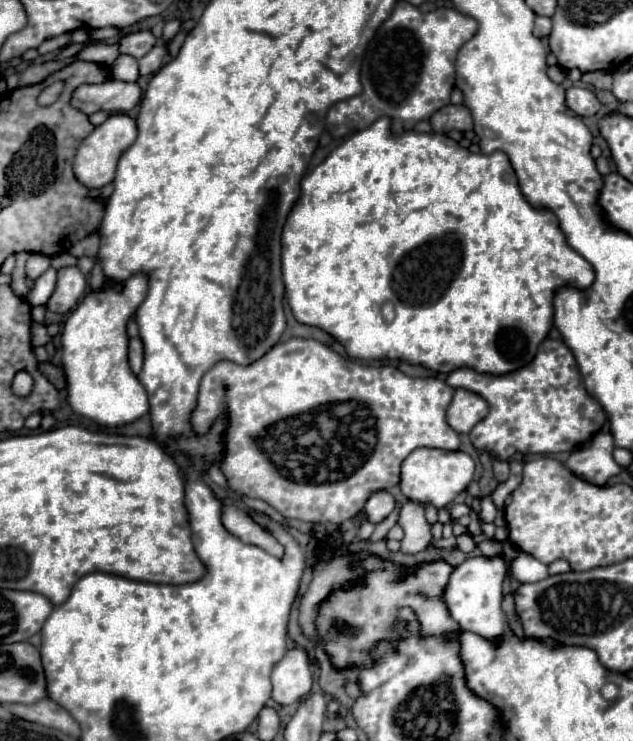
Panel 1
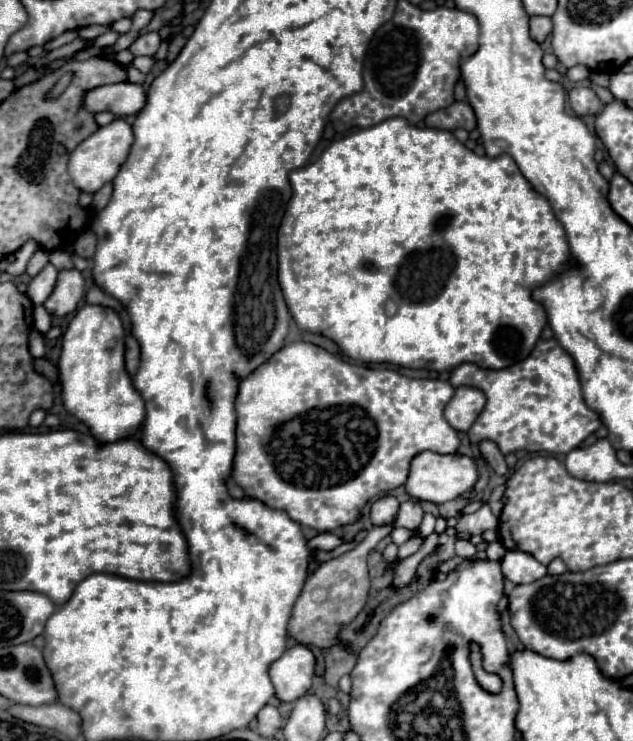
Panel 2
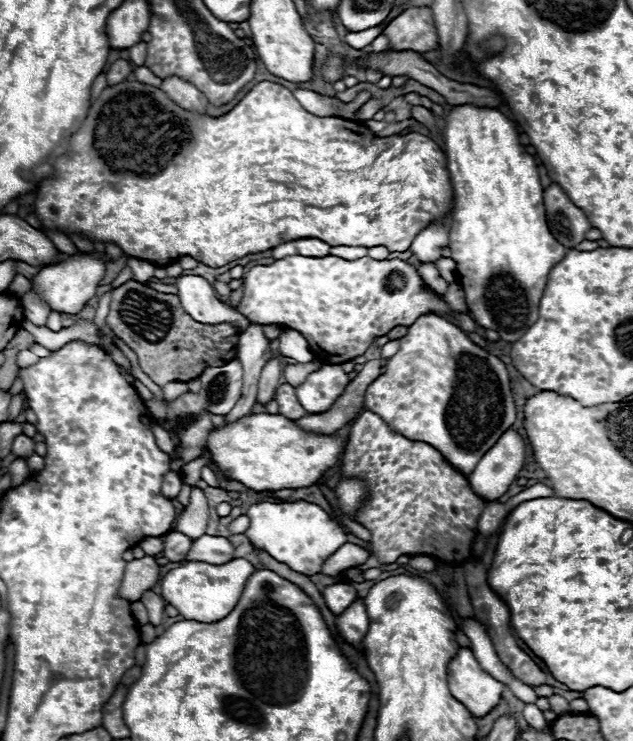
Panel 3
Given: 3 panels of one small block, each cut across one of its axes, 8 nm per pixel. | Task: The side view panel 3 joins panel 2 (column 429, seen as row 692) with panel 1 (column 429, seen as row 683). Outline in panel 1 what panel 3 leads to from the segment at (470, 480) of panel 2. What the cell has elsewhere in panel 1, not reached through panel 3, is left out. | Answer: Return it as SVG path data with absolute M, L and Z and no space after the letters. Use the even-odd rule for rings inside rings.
M418 448L404 462L400 470L400 490L406 498L414 502L432 502L438 509L438 522L446 524L451 521L446 506L468 486L474 476L474 460L460 450L438 450L438 448Z

